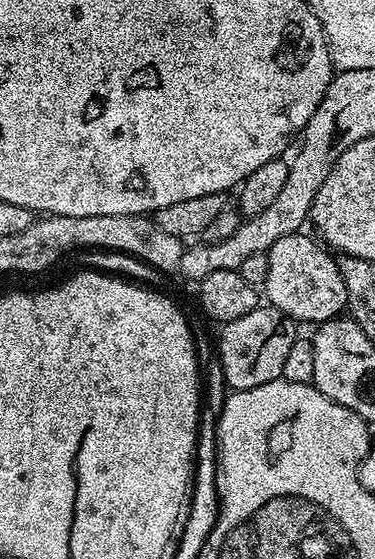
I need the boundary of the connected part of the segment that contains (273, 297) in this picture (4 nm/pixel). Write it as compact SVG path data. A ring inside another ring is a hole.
M296 233L281 237L281 241L273 241L265 253L269 271L265 273L261 291L270 306L277 308L296 324L318 325L344 314L347 290L345 281L341 281L341 269L336 256L322 242L314 238L311 240L303 234Z

